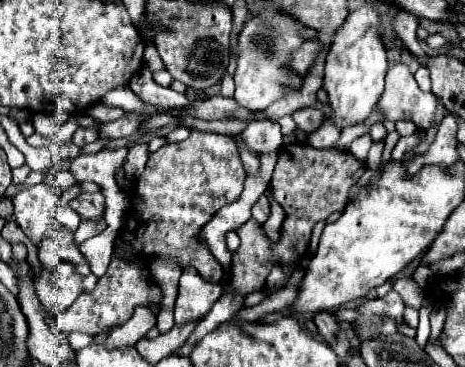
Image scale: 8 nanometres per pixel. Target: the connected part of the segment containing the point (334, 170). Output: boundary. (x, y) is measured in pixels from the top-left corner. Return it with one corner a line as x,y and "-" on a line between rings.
299,141
283,145
271,177
275,201
285,211
285,221
279,229
281,237
279,241
271,241
263,225
259,225
255,219
245,221
237,229
241,245
233,253
229,289
247,295
265,285
265,277
271,273
273,265
297,265
307,253
315,223
327,219
331,213
341,213
345,209
349,189
359,181
363,173
365,173
365,161
357,159
349,151
315,149

